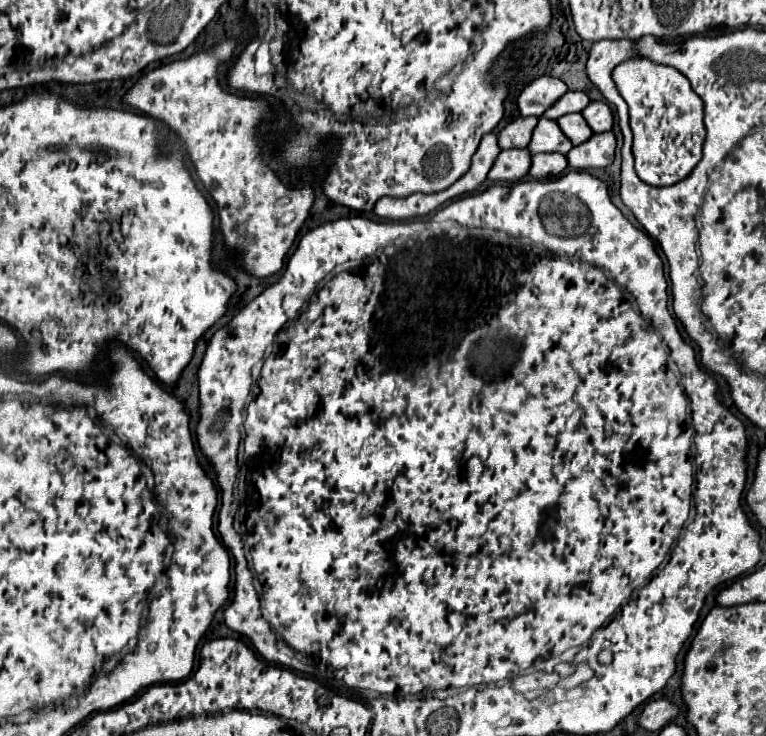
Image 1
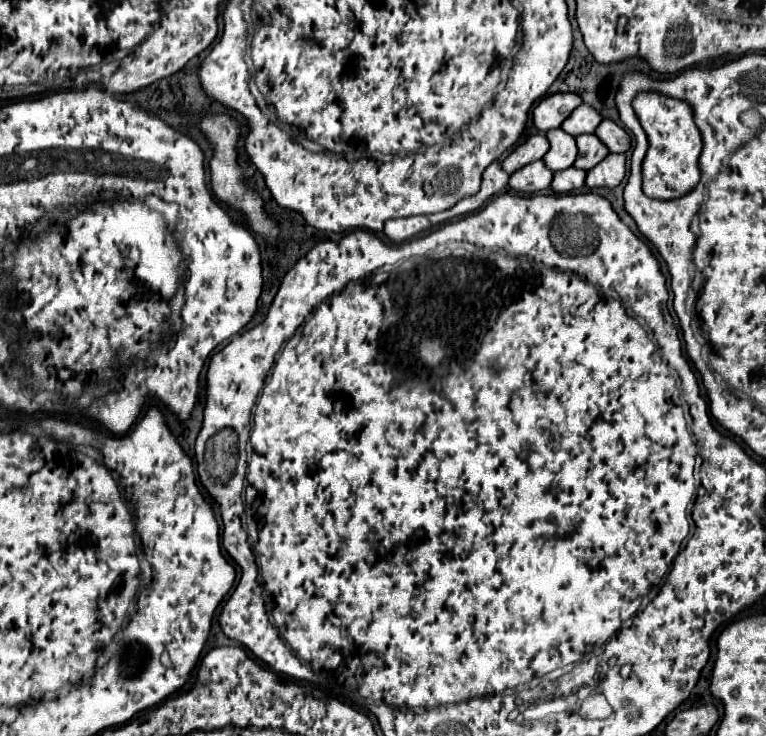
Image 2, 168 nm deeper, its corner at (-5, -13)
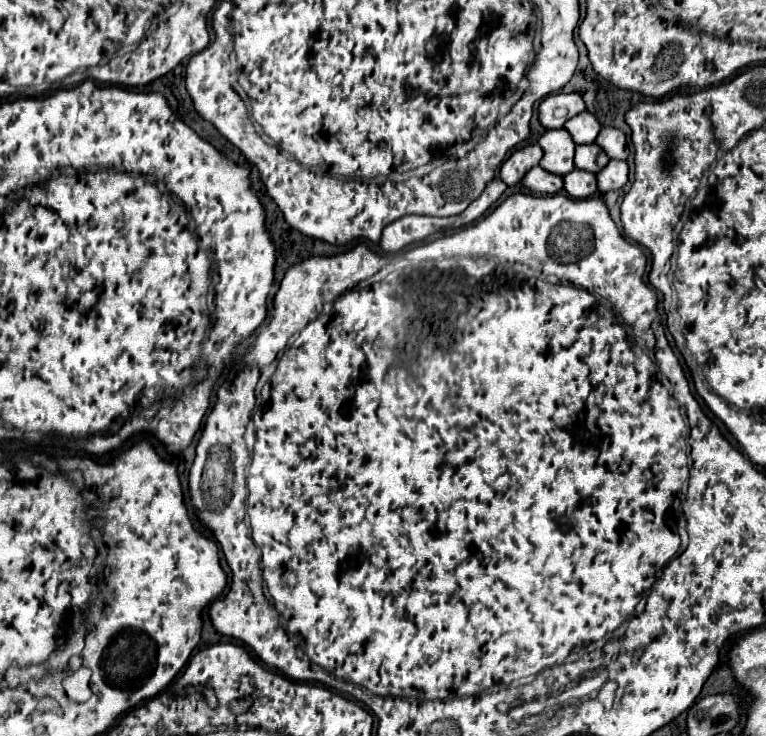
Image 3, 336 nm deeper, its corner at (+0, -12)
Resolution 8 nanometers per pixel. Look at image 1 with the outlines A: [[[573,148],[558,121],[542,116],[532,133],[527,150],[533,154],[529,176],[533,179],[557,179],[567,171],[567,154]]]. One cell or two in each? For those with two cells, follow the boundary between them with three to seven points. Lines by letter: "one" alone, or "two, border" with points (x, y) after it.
A: two, border (533, 154), (538, 152), (559, 152), (566, 155)

